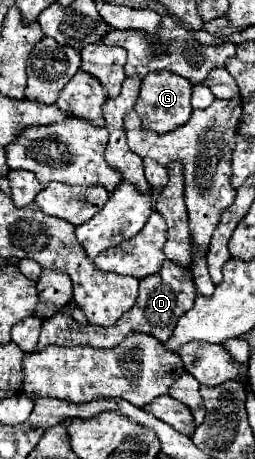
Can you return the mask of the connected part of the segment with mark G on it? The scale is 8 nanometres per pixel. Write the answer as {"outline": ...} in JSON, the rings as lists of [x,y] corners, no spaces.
{"outline":[[[158,70],[158,72],[150,72],[146,78],[142,78],[140,96],[138,96],[134,110],[146,130],[166,134],[188,122],[188,118],[192,114],[190,96],[192,96],[192,84],[186,78],[172,74],[168,70]]]}

